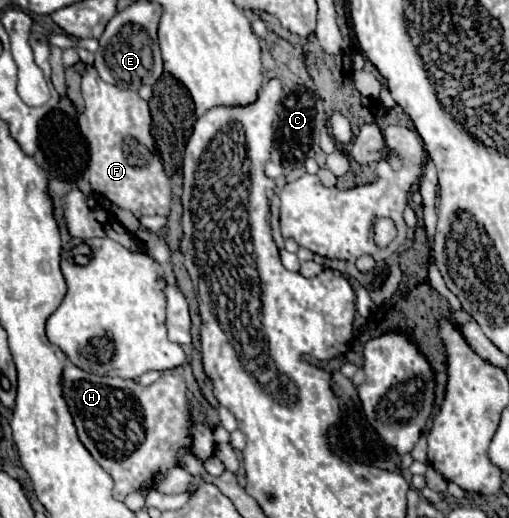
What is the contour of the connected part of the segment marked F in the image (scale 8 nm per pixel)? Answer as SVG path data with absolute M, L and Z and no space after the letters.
M85 66L81 94L85 100L85 112L79 116L79 128L89 142L91 158L87 172L91 188L105 194L119 208L133 212L137 218L155 214L167 216L171 204L171 186L153 146L147 102L137 92L121 90L99 80L95 66Z

